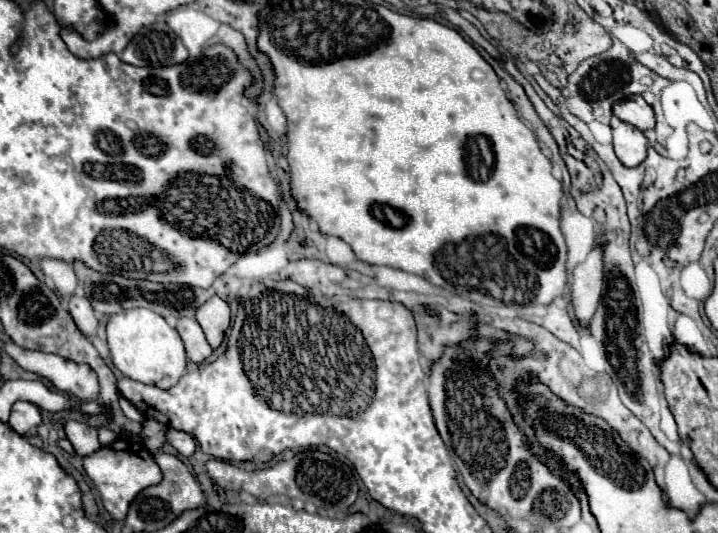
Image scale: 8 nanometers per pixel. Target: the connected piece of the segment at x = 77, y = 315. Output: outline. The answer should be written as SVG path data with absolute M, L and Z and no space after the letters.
M72 296L70 298L70 306L68 306L78 330L84 334L84 336L96 336L98 332L98 320L94 316L94 310L90 306L90 300L88 298L80 298L80 296Z

